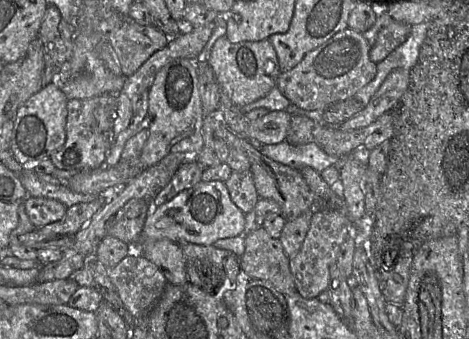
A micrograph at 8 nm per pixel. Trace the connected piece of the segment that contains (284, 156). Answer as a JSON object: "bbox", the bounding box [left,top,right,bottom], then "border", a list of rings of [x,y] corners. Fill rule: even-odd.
{"bbox":[259,141,343,173],"border":[[[286,141],[279,144],[261,145],[259,151],[264,156],[283,165],[301,170],[311,167],[318,173],[330,166],[339,166],[343,158],[326,154],[314,143],[292,145]]]}

